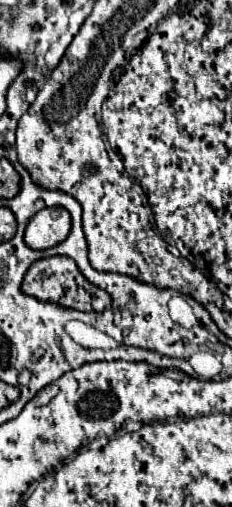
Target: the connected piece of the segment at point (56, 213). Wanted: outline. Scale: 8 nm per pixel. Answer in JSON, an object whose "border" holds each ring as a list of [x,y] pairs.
{"border":[[[63,207],[41,209],[27,225],[25,243],[31,249],[49,249],[65,241],[71,231],[71,215]]]}

